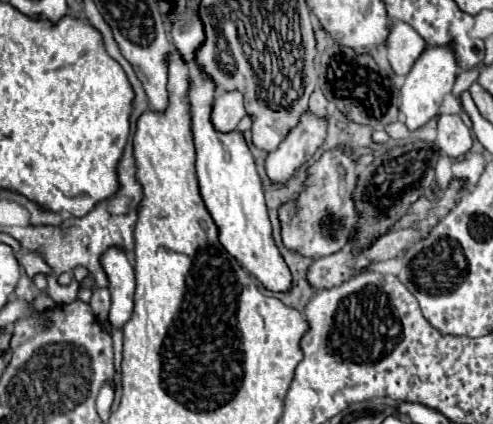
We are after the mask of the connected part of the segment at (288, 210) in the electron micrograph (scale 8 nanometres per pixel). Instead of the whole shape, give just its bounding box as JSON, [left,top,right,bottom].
[279,150,359,258]

